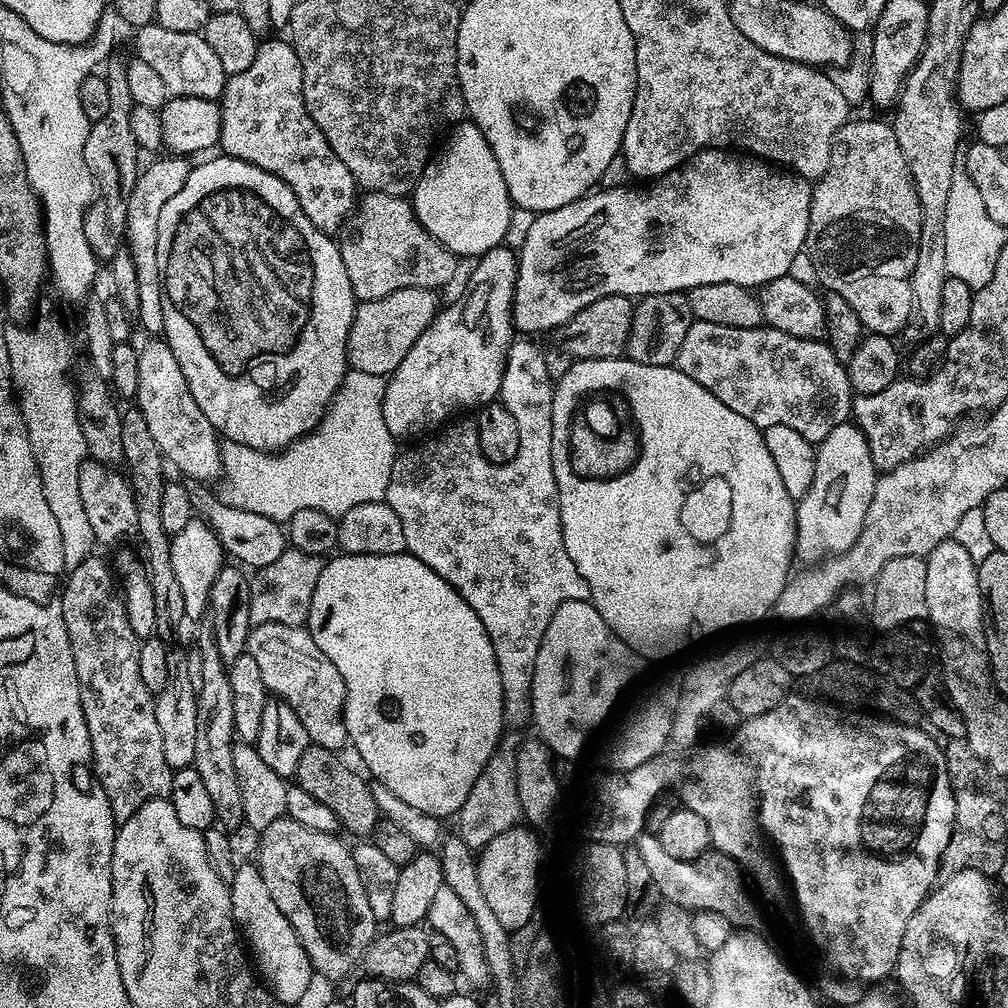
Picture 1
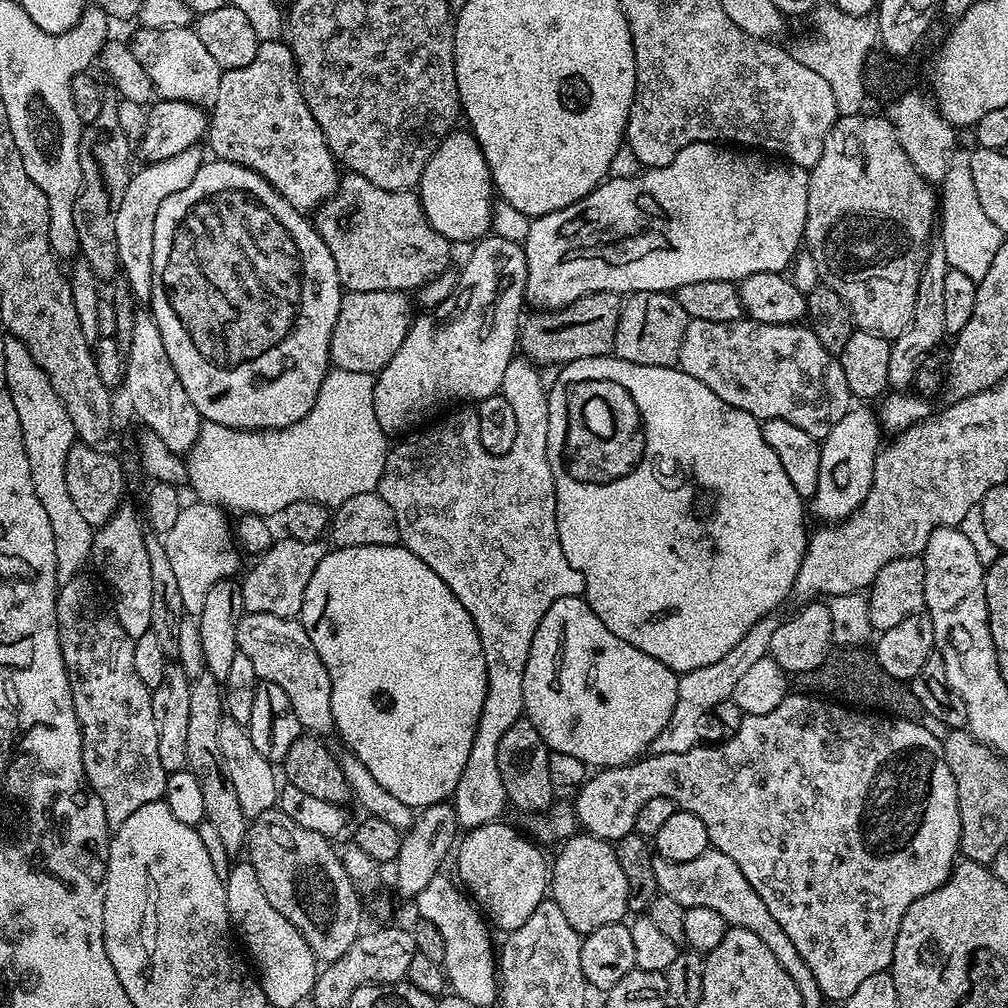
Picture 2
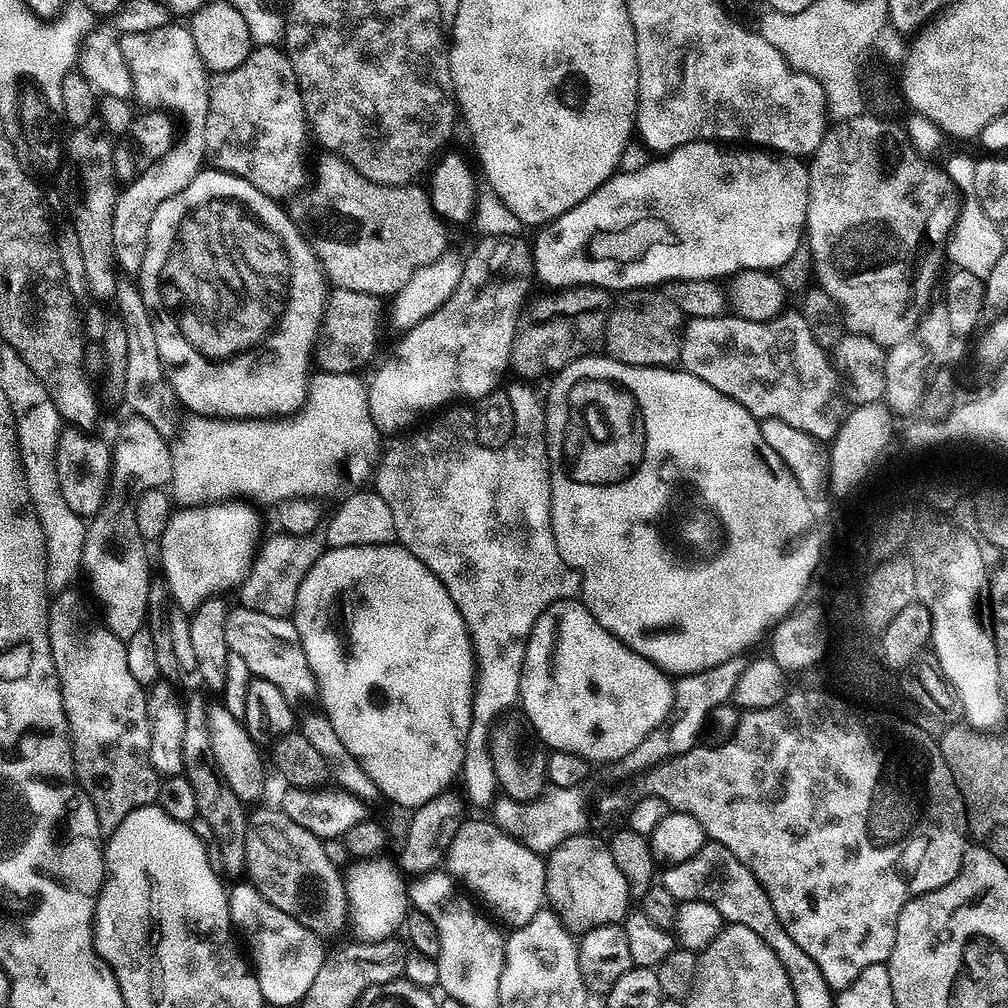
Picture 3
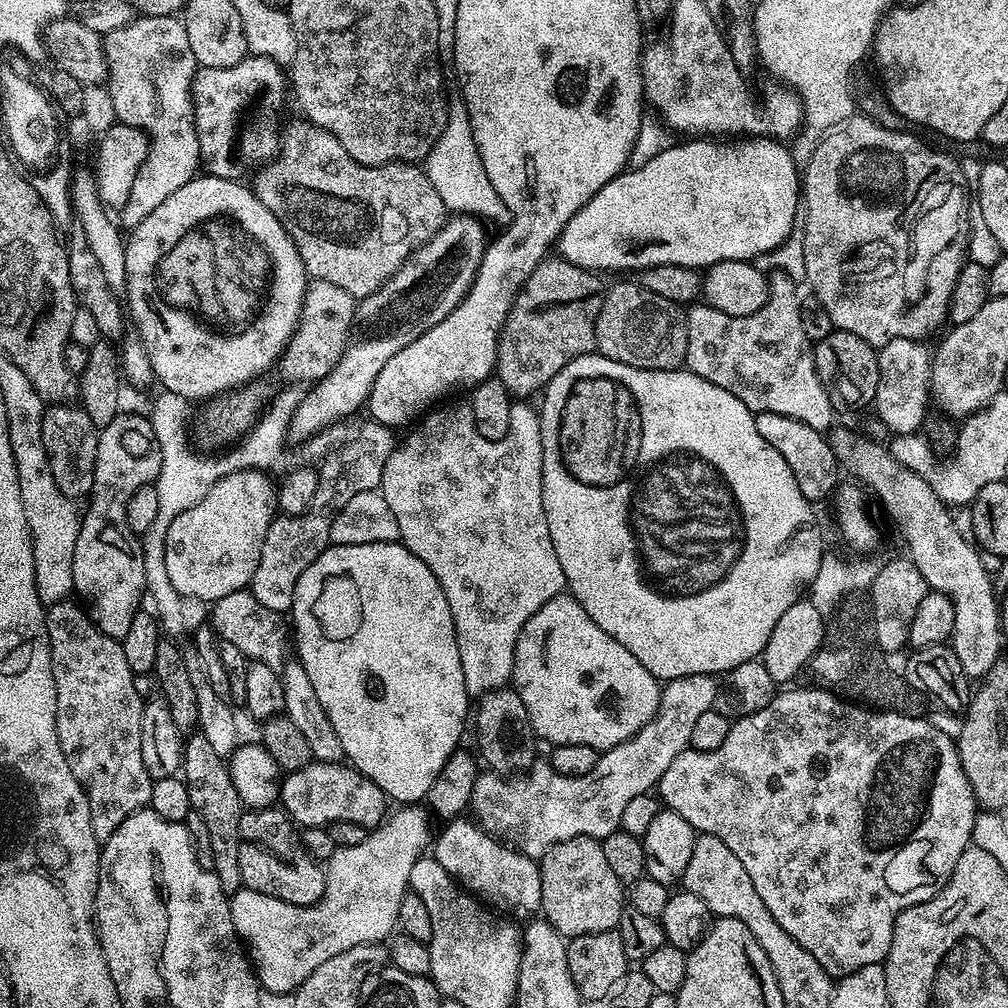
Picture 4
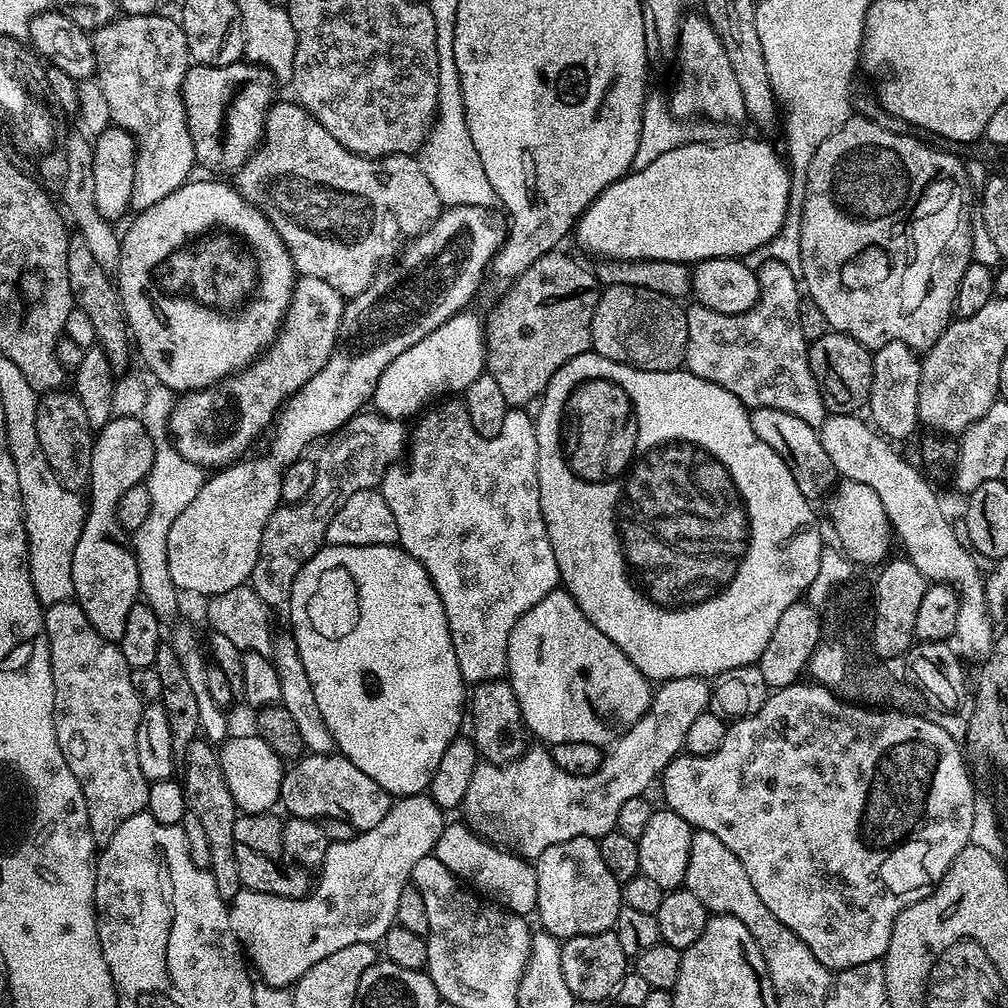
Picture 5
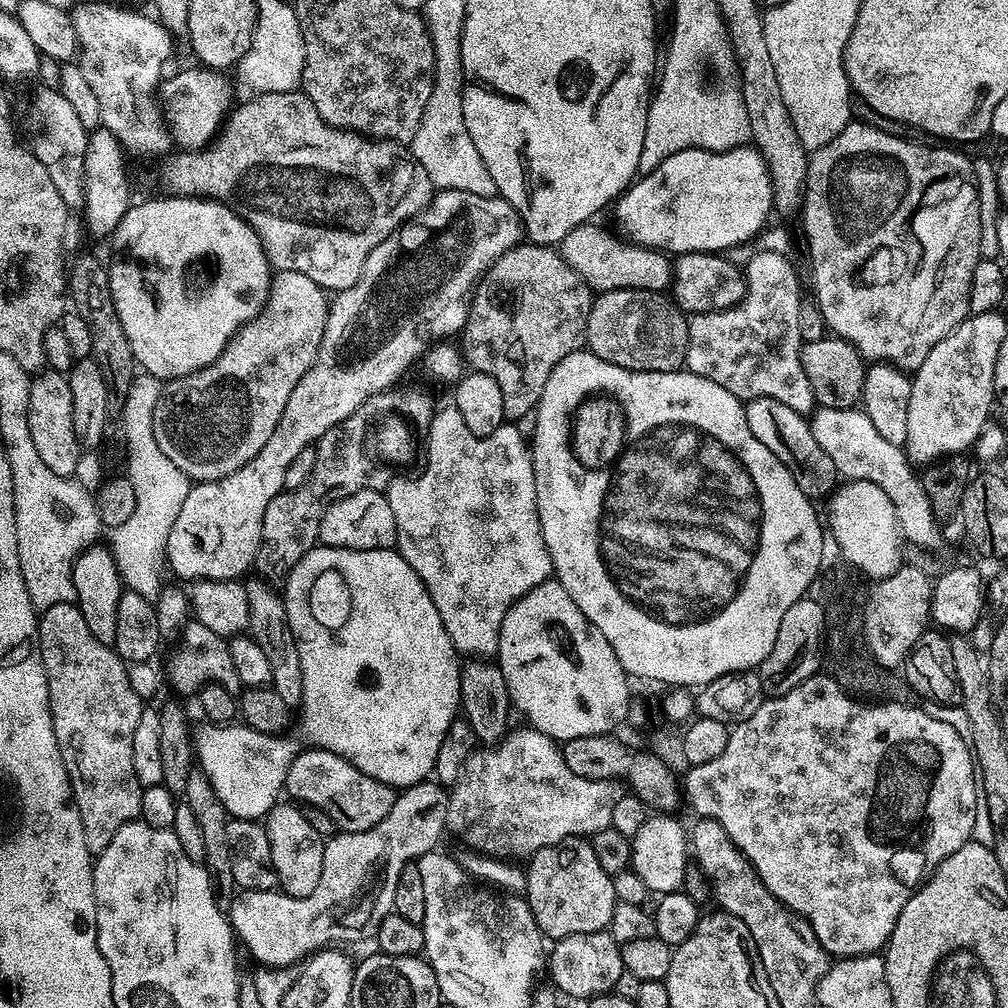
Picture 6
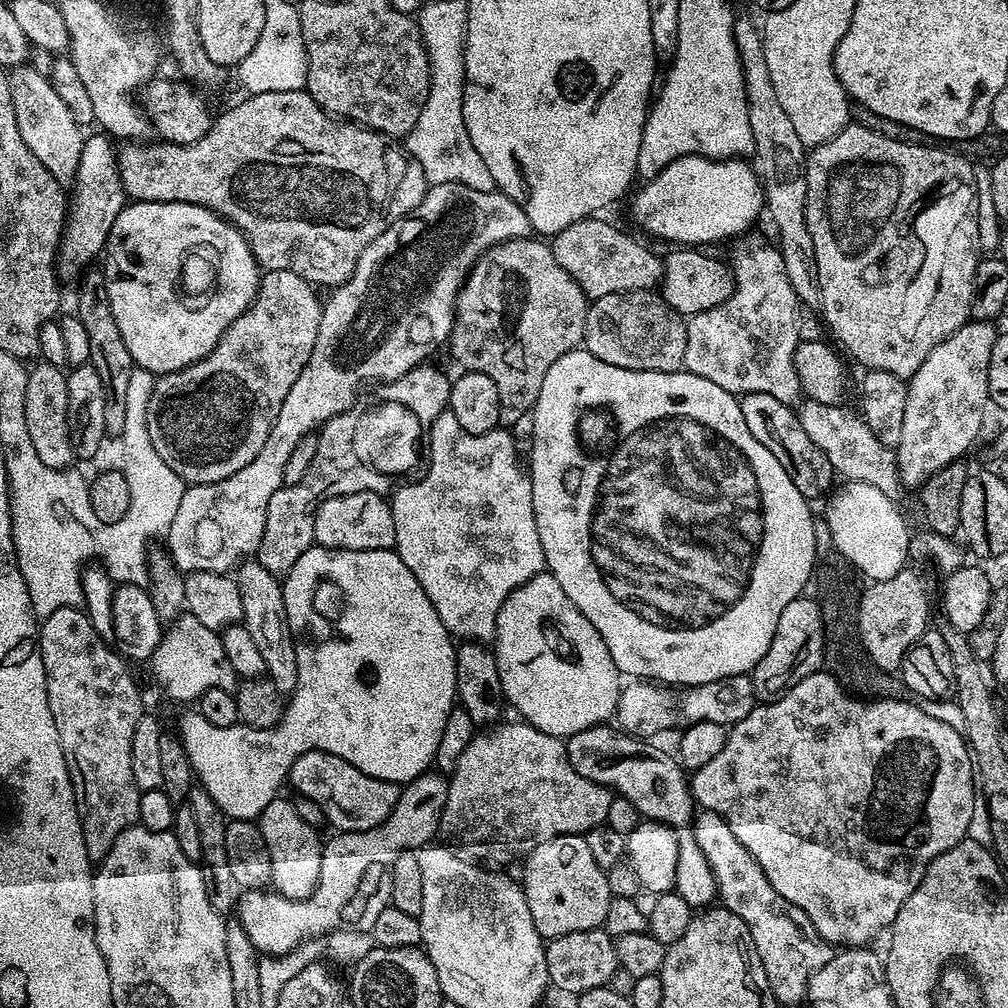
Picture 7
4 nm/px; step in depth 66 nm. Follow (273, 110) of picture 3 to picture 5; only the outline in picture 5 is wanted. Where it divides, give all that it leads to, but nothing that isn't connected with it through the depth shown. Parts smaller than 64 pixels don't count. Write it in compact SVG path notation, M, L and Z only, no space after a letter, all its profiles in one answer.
M251 62L210 66L193 63L180 81L180 102L194 142L197 165L235 173L266 136L268 110L277 95L271 72Z

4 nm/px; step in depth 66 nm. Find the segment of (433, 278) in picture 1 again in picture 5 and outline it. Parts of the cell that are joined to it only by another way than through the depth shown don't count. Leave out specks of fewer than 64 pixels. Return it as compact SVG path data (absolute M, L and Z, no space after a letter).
M292 98L277 99L269 108L266 139L234 173L237 192L256 196L262 184L270 188L270 194L286 194L284 214L278 210L278 204L282 202L270 196L268 212L272 217L268 221L274 230L278 230L282 242L287 246L297 273L330 282L330 286L334 286L334 290L346 298L362 294L362 290L366 290L366 286L377 279L378 266L391 261L403 249L406 238L423 234L442 211L438 194L434 186L430 186L430 178L426 178L426 170L422 170L415 155L379 158L356 156Z

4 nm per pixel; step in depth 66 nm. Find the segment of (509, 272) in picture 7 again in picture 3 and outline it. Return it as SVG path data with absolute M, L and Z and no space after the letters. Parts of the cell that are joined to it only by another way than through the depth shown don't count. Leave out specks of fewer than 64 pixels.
M592 284L563 287L548 294L533 299L521 311L512 343L511 371L528 382L536 382L547 372L555 374L570 362L593 355L604 343L604 327L614 304L613 297L608 297L609 289L595 288Z

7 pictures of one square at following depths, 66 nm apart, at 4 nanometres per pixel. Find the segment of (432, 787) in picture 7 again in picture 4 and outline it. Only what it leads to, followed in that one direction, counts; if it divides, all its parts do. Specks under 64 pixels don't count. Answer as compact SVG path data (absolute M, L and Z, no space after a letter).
M404 806L399 810L401 812L393 811L379 828L371 829L358 846L337 848L326 864L324 896L319 904L303 908L243 886L237 892L231 893L230 914L234 930L250 957L250 963L263 991L295 993L302 986L302 982L306 982L306 978L310 978L310 974L314 974L314 970L322 966L324 956L334 958L332 952L342 954L342 950L350 950L350 946L375 944L393 935L397 927L398 906L402 906L402 898L409 891L410 870L414 862L425 855L427 848L424 847L427 844L429 847L430 844L429 809L424 806Z

